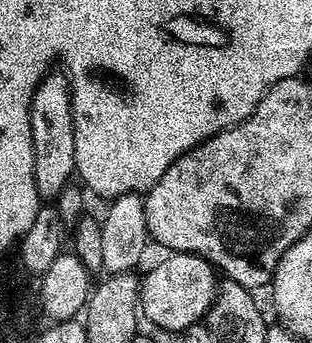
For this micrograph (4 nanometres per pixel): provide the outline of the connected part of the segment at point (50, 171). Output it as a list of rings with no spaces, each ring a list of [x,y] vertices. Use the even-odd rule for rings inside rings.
[[[50,70],[37,83],[29,107],[31,142],[35,162],[35,184],[42,198],[55,198],[74,179],[75,122],[72,120],[72,94],[68,75],[64,71]]]

